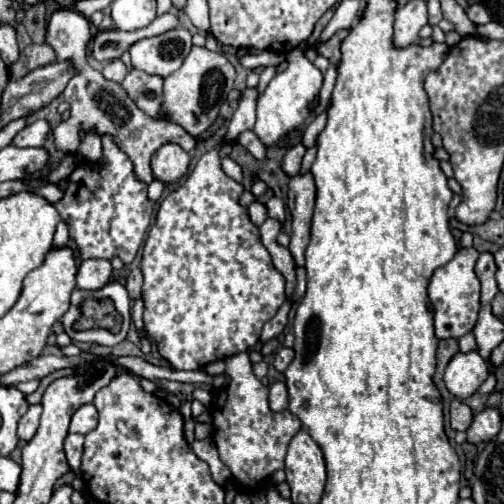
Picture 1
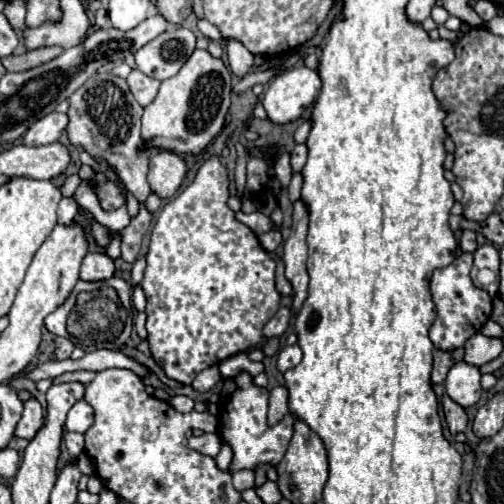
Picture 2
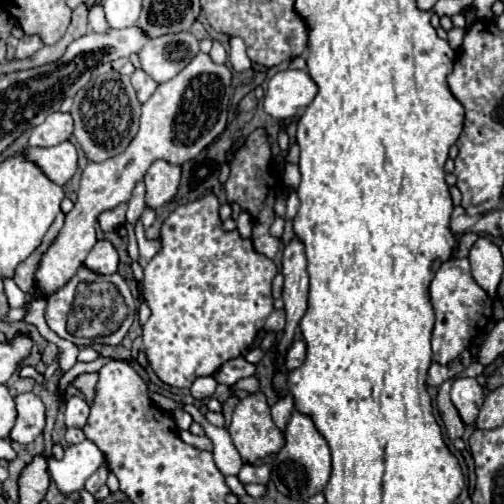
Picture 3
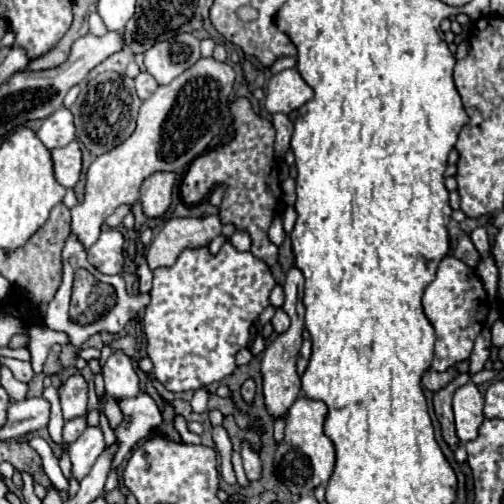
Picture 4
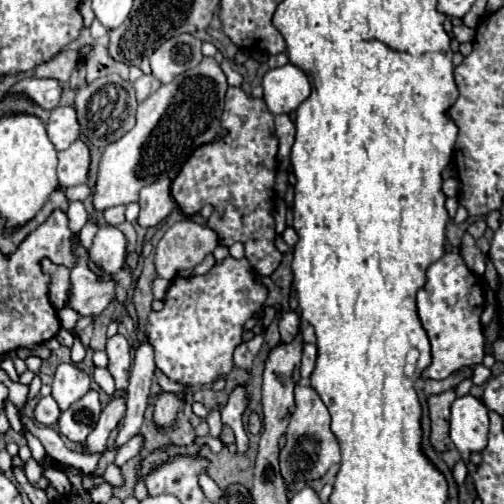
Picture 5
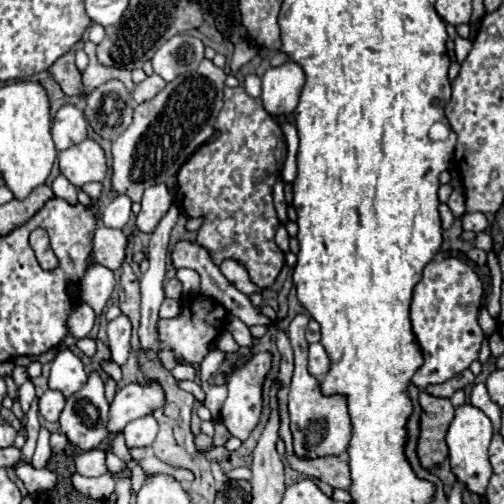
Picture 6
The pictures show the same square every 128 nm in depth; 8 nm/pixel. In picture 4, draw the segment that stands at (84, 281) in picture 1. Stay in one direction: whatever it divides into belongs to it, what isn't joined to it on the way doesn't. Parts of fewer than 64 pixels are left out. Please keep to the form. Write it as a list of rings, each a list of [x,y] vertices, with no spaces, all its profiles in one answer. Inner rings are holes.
[[[106,228],[88,250],[88,262],[104,274],[120,274],[124,264],[124,238],[118,230]]]

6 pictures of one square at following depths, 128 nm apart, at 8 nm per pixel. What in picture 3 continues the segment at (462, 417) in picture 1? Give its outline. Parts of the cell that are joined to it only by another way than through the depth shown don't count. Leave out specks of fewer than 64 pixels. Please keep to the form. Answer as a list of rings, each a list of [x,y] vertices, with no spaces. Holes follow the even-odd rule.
[[[452,380],[444,382],[440,388],[438,388],[438,398],[436,398],[436,404],[438,404],[438,410],[440,410],[440,416],[442,416],[442,422],[446,426],[446,434],[450,440],[456,440],[464,434],[464,422],[456,410],[456,406],[452,404],[450,400],[450,386],[452,386]]]

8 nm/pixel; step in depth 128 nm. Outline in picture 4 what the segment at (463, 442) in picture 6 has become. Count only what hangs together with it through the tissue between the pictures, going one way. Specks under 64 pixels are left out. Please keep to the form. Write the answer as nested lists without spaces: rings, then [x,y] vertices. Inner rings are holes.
[[[468,382],[454,392],[454,416],[460,442],[468,442],[478,436],[478,428],[484,422],[482,408],[484,398],[474,382]]]

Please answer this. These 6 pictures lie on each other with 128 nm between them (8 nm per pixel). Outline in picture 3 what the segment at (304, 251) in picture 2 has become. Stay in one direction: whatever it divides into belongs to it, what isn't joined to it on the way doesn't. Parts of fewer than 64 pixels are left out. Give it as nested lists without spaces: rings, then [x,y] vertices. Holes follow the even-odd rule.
[[[292,238],[282,256],[282,274],[284,274],[284,310],[286,310],[286,328],[284,336],[278,342],[278,350],[284,354],[288,344],[292,344],[294,330],[300,324],[300,318],[306,312],[308,300],[308,274],[306,274],[306,256],[304,244],[298,238]]]

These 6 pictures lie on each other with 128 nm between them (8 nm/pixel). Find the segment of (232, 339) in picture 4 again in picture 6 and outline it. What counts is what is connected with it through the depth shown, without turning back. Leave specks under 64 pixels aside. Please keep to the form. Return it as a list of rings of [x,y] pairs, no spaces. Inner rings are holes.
[[[202,294],[182,296],[182,308],[176,318],[158,320],[158,358],[166,370],[172,372],[176,380],[194,380],[196,364],[210,352],[214,340],[222,334],[226,326],[228,310],[214,298],[206,298]]]

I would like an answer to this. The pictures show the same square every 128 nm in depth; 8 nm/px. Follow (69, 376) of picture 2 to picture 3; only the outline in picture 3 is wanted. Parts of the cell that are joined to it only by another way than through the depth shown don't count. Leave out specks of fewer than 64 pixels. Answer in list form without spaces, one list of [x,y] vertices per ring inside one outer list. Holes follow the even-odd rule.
[[[94,372],[94,374],[80,374],[80,376],[76,376],[74,378],[74,386],[86,396],[86,400],[90,402],[92,400],[92,392],[94,392],[94,388],[96,388],[96,380],[98,380],[98,374]]]

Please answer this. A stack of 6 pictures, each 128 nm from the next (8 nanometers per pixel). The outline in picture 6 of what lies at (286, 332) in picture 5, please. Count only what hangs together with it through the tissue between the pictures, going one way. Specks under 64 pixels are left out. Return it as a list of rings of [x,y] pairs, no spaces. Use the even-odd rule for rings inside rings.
[[[296,314],[288,326],[288,338],[294,348],[294,376],[288,394],[288,414],[294,438],[294,454],[298,458],[314,460],[322,456],[340,456],[348,448],[352,436],[352,424],[344,396],[324,396],[320,392],[318,380],[308,372],[308,342],[304,338],[308,320],[310,320],[308,314]]]

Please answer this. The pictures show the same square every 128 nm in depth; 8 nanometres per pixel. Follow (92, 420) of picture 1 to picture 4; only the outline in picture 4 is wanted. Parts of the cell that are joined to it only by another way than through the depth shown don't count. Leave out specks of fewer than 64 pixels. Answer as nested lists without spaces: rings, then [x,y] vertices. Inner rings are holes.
[[[70,376],[64,380],[64,384],[58,388],[64,420],[74,420],[78,416],[84,416],[86,404],[88,404],[88,384],[82,376]]]

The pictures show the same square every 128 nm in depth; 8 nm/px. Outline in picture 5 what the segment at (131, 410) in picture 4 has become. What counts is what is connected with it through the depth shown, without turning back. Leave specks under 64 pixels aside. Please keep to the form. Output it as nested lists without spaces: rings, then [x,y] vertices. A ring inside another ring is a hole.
[[[96,368],[94,370],[94,382],[100,386],[100,390],[104,390],[108,396],[114,396],[114,384],[112,384],[112,376],[106,368]]]

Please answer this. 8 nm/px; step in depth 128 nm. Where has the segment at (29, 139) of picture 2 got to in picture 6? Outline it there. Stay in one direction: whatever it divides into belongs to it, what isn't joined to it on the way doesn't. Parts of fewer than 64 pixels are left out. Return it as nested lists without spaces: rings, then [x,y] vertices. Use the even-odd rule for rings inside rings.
[[[62,106],[54,120],[52,120],[52,140],[56,144],[56,150],[66,150],[72,144],[78,144],[80,140],[88,138],[88,124],[84,120],[84,112],[76,106]]]

